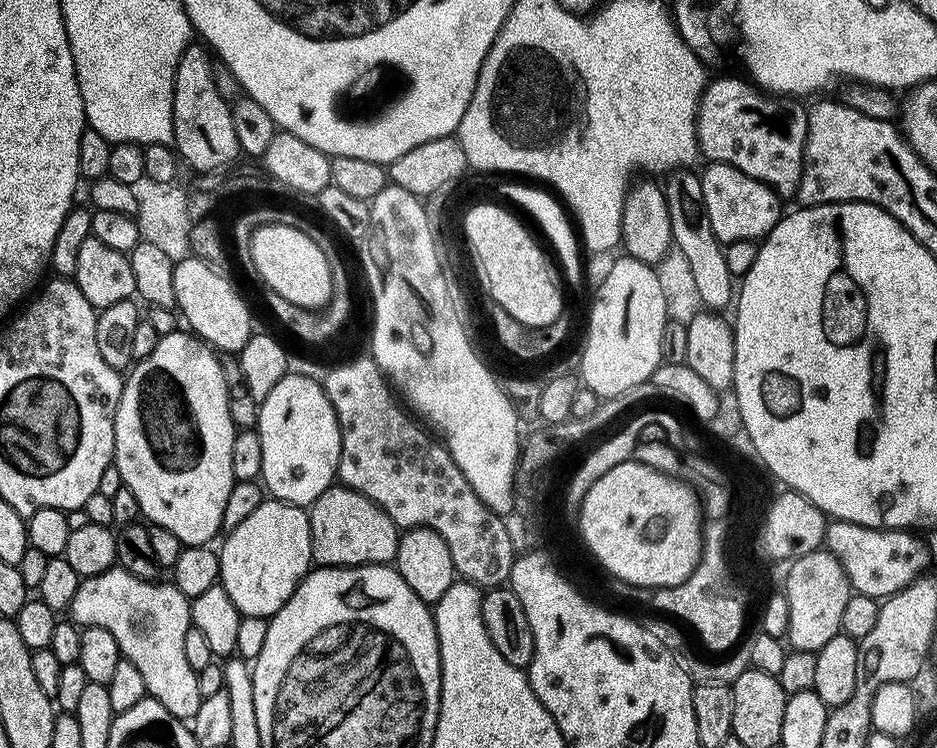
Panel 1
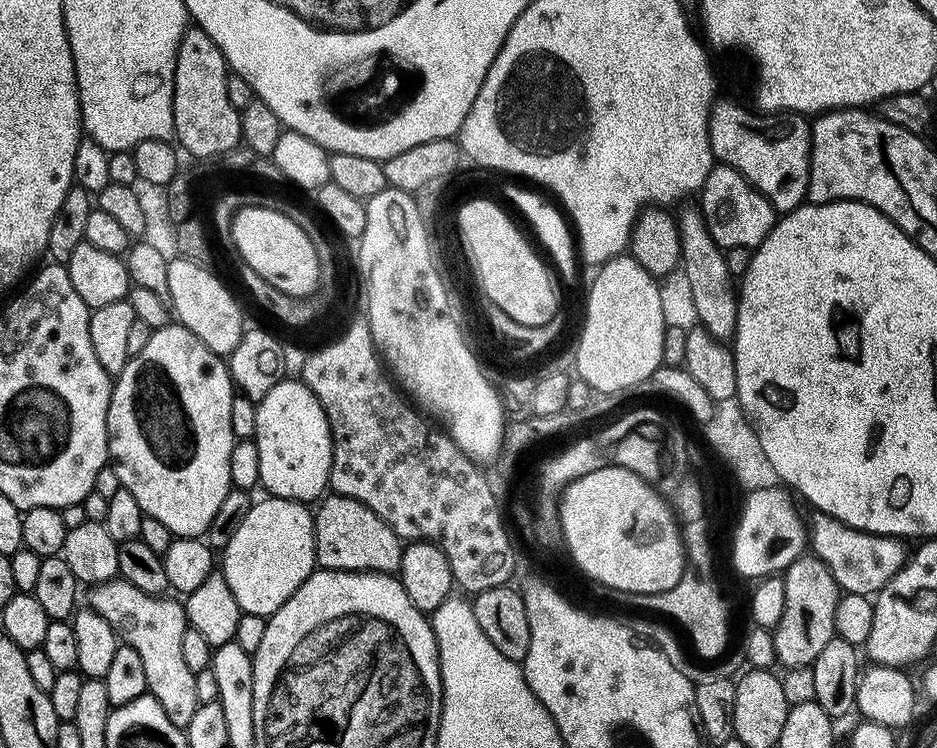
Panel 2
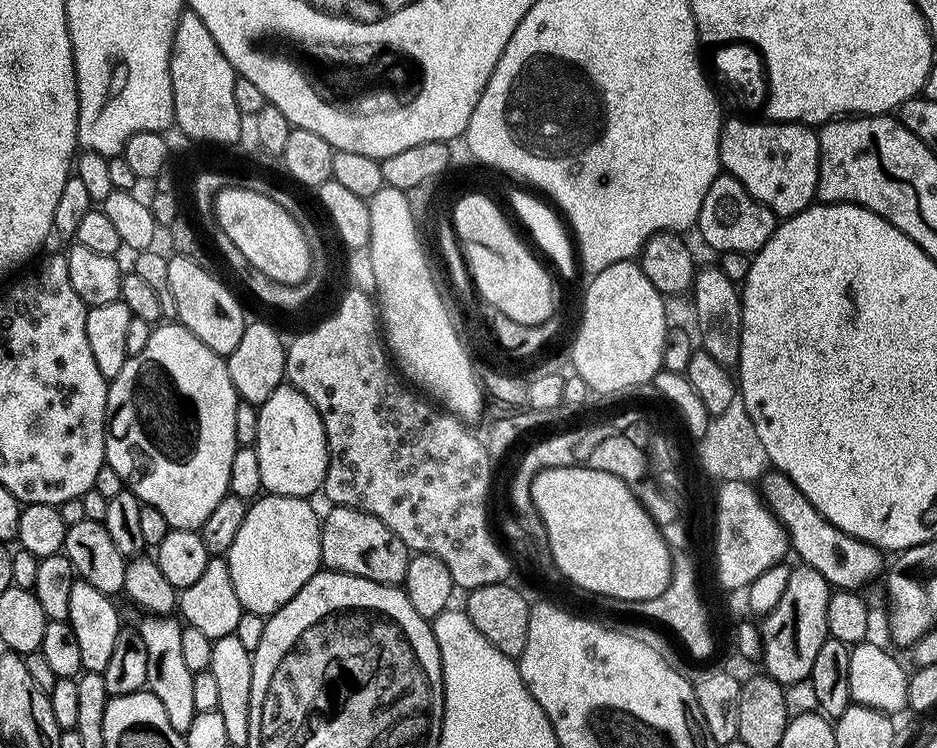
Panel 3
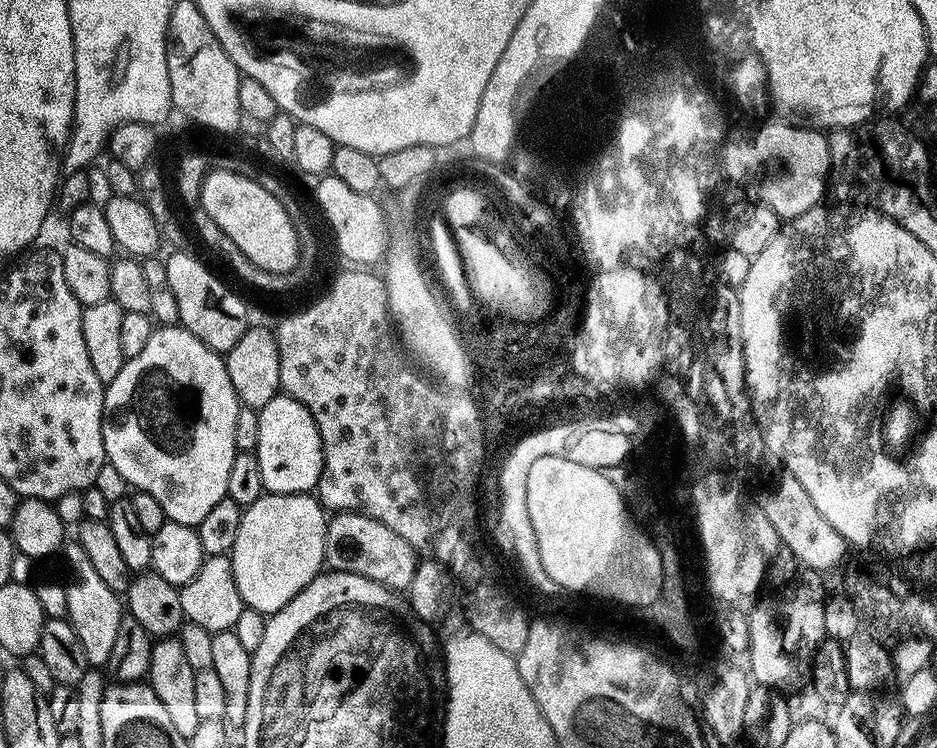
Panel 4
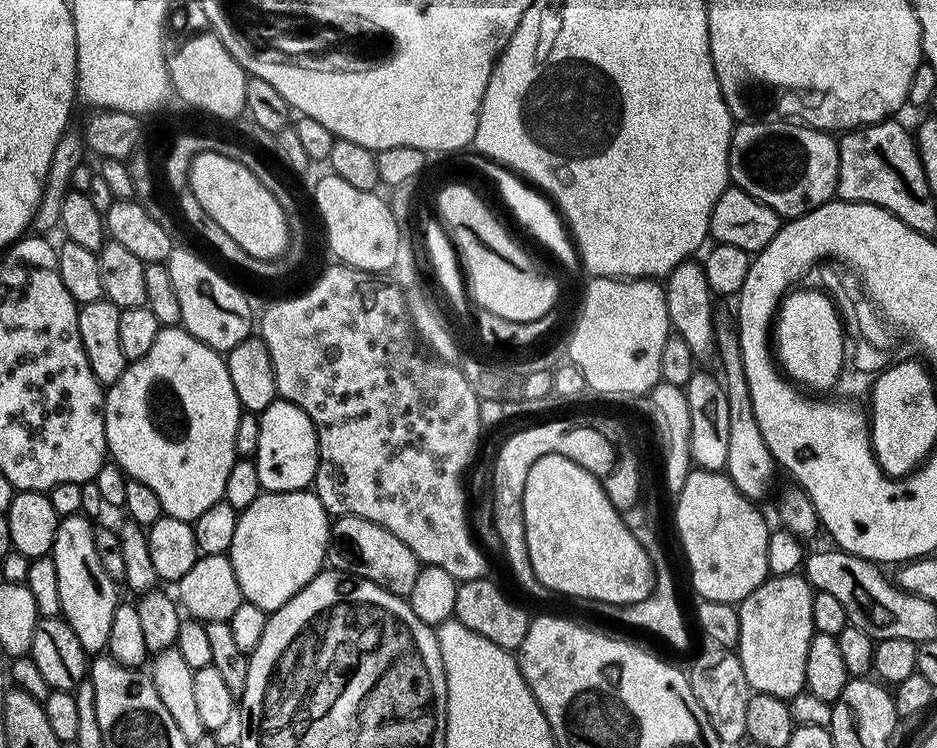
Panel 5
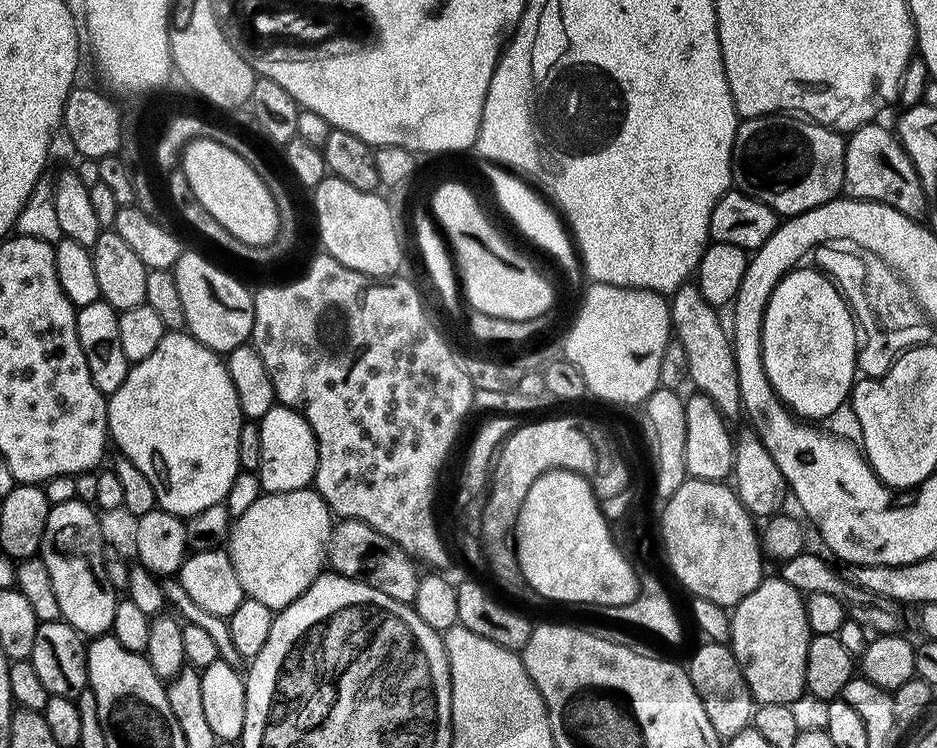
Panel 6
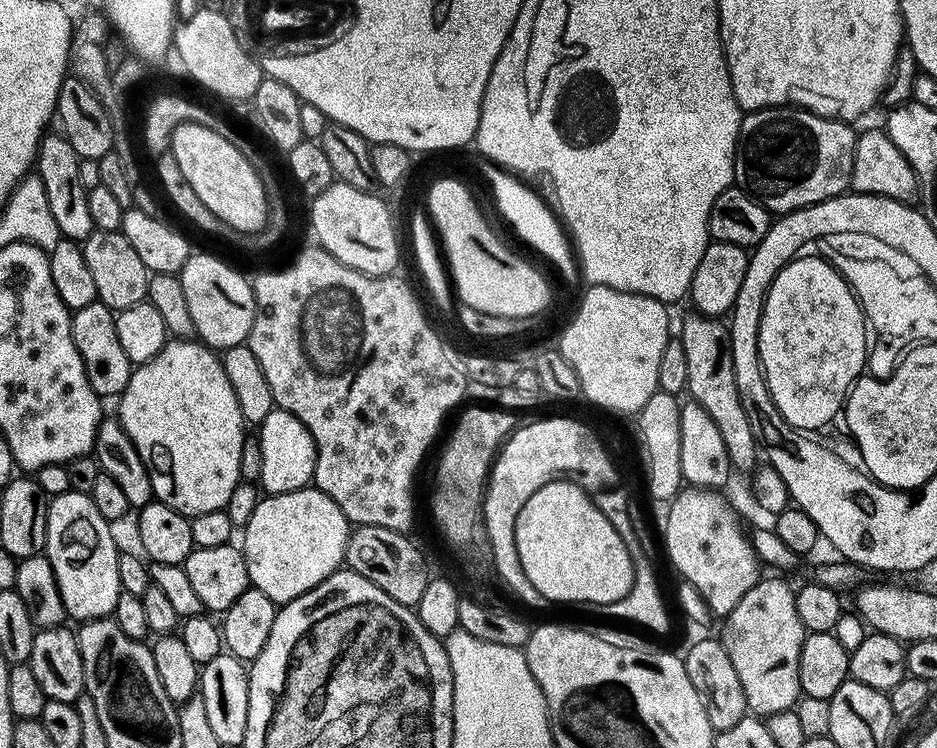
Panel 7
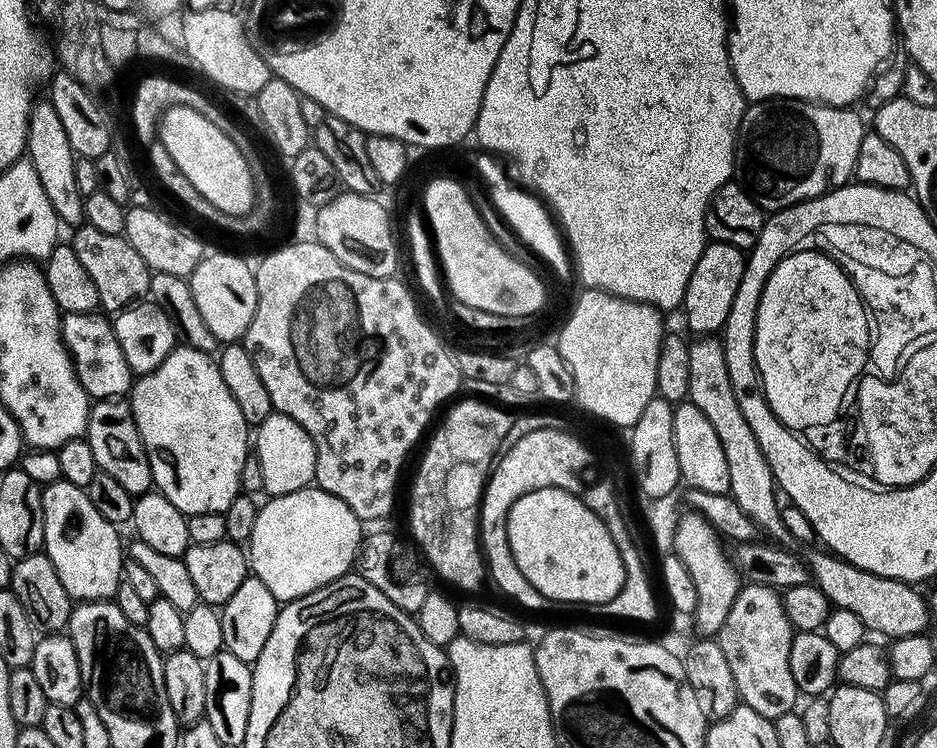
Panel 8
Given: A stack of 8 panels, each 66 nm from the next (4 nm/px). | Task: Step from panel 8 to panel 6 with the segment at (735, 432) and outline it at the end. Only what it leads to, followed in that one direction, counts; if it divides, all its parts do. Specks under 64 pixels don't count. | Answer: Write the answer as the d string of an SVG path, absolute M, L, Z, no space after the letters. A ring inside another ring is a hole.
M695 283L683 284L677 292L671 293L672 332L674 339L686 350L688 380L695 391L708 396L725 418L740 416L740 387L736 369L736 353L730 333L722 330L720 312L702 298Z

